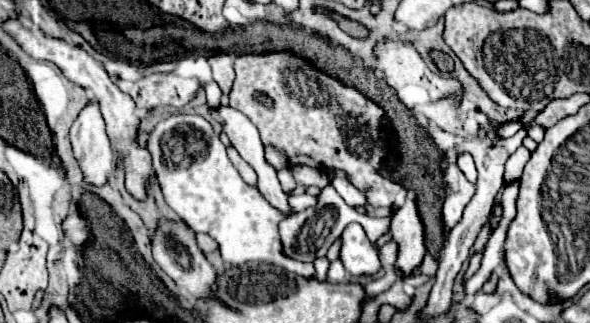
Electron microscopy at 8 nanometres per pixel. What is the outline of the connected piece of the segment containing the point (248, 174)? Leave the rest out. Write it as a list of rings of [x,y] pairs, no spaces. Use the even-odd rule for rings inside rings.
[[[227,148],[227,154],[229,154],[229,158],[231,158],[231,162],[233,162],[233,166],[239,170],[239,174],[243,176],[243,180],[247,182],[247,184],[257,184],[257,178],[255,178],[255,170],[239,156],[239,152],[235,150],[235,148]]]

